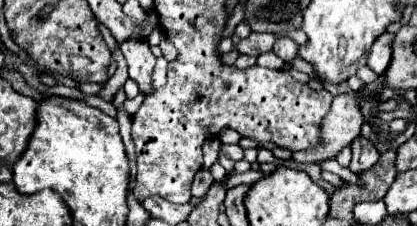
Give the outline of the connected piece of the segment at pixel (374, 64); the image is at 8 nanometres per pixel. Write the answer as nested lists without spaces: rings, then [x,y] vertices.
[[[382,33],[380,37],[376,37],[370,53],[368,53],[368,67],[372,71],[376,71],[378,75],[384,73],[384,69],[388,67],[390,63],[390,55],[392,55],[392,39],[394,35],[392,33]]]

